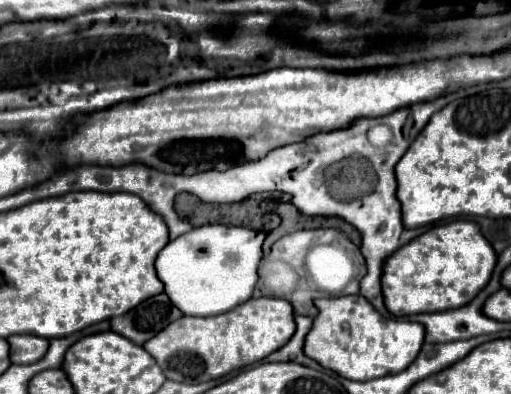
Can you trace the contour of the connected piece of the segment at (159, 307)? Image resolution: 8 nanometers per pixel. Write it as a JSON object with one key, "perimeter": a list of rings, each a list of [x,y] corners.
{"perimeter":[[[166,293],[154,295],[146,301],[142,301],[132,311],[110,319],[110,329],[136,345],[142,345],[156,333],[160,333],[170,321],[180,319],[182,313],[176,309]]]}

